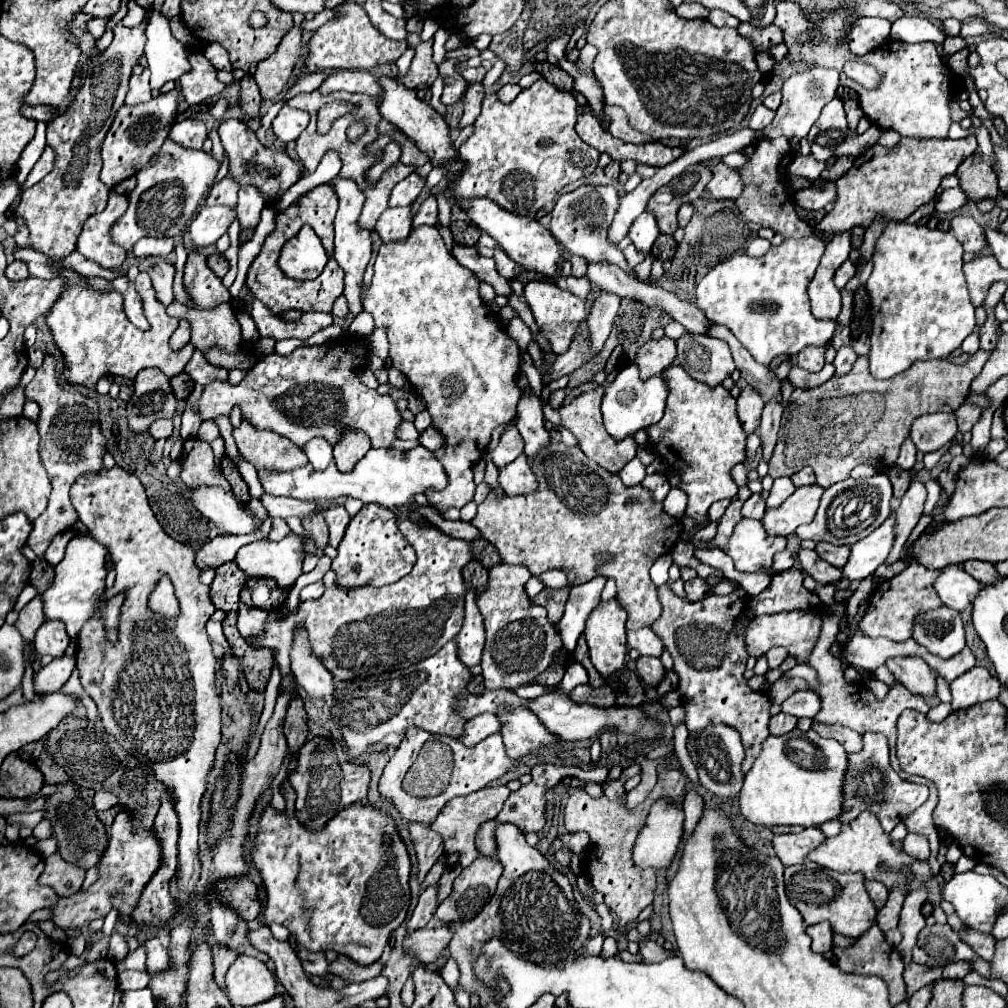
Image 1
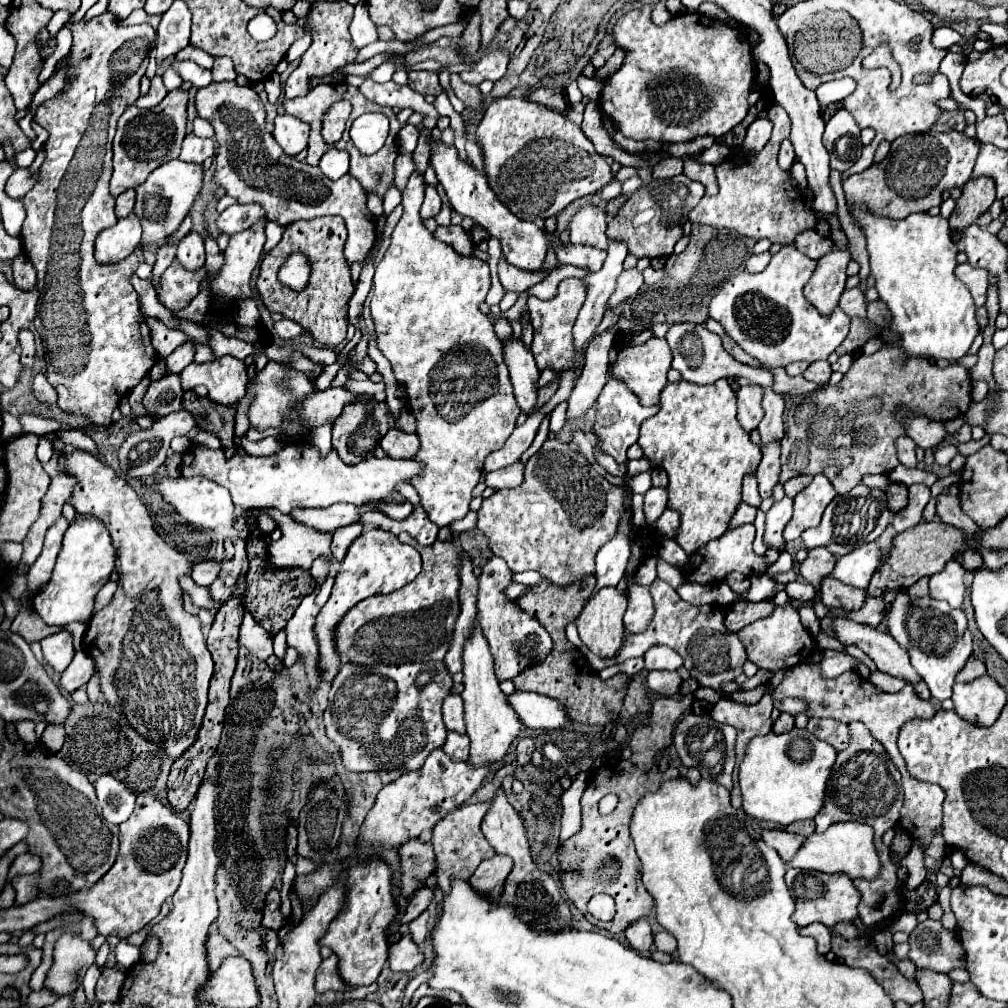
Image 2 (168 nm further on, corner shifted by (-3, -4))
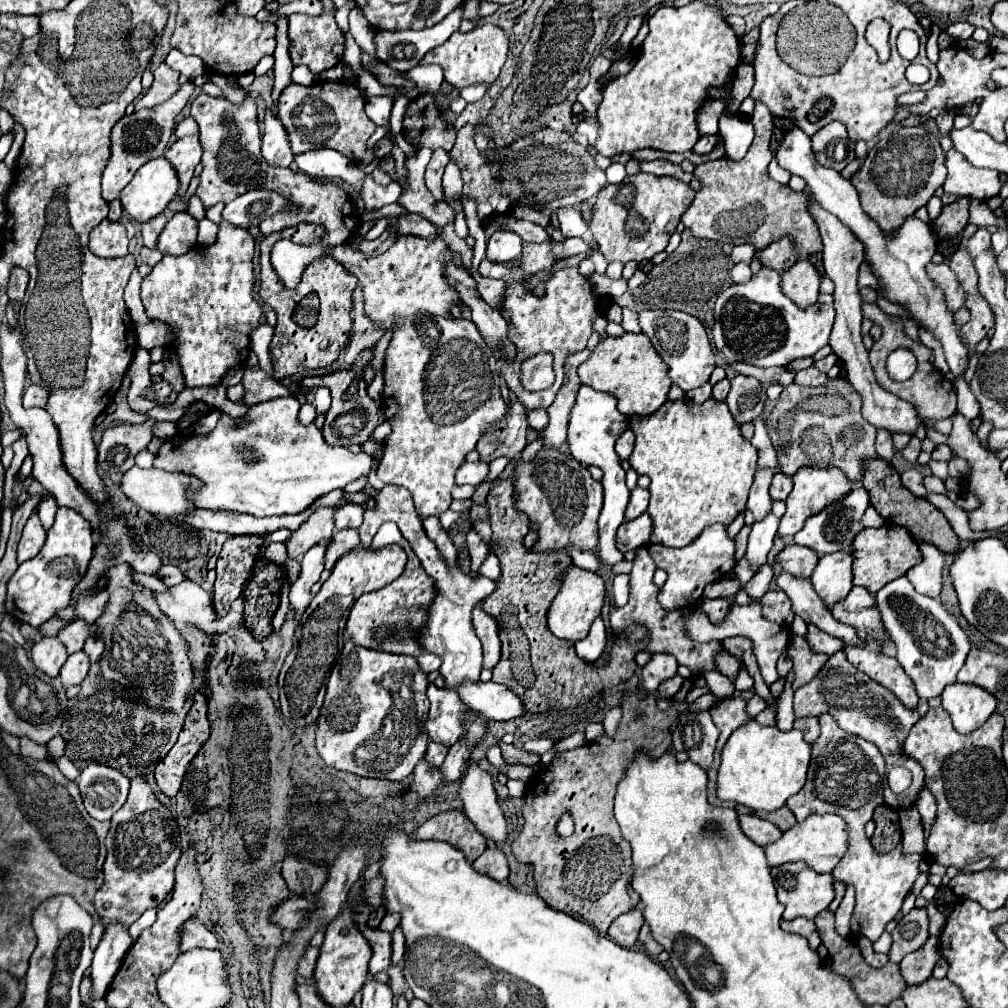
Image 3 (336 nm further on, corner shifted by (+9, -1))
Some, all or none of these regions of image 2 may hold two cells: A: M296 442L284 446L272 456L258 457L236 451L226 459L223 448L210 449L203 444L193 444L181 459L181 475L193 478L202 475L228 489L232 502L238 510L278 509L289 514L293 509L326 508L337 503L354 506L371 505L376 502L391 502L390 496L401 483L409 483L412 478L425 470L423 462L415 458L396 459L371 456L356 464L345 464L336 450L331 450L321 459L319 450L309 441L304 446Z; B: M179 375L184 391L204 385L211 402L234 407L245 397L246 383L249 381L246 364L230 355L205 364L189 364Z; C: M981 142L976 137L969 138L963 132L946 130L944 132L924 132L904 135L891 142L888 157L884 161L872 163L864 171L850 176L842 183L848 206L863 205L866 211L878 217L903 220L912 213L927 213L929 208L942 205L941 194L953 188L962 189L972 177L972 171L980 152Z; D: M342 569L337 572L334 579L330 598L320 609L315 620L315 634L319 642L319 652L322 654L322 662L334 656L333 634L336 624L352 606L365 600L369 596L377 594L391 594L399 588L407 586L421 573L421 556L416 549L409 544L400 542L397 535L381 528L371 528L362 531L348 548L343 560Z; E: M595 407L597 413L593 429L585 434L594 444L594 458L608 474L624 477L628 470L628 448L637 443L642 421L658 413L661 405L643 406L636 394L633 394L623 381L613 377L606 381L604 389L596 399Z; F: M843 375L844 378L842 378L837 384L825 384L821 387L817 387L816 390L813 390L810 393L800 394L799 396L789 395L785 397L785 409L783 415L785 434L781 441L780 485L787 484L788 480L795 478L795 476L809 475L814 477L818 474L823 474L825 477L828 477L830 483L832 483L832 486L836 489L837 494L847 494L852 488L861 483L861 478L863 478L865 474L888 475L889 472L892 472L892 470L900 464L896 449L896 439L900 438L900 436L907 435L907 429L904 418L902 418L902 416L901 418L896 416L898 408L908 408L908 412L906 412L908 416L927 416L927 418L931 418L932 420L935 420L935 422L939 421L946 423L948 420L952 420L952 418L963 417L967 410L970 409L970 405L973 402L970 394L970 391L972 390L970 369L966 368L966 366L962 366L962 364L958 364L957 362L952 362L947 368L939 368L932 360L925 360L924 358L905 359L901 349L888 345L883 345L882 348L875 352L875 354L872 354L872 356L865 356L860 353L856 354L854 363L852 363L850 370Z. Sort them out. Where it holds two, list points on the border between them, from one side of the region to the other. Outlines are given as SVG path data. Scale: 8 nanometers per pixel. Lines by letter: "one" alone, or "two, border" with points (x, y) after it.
A: one
B: one
C: one
D: one
E: two, border (593, 428), (593, 431), (600, 439), (600, 447), (617, 461), (626, 462)
F: one

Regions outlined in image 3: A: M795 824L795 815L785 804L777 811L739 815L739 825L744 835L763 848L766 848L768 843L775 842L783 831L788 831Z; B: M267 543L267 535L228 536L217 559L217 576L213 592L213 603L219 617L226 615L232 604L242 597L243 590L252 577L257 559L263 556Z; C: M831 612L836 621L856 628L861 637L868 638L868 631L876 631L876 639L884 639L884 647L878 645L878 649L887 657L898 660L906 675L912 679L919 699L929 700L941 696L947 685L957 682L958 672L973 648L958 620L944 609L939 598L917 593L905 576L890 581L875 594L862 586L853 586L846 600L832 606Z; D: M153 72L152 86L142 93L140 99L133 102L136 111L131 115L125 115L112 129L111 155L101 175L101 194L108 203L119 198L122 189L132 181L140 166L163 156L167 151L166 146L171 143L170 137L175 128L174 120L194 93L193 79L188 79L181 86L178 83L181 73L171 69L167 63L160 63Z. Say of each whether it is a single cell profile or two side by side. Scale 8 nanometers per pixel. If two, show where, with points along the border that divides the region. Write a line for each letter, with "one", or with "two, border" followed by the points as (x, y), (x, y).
A: two, border (754, 814), (769, 820), (782, 831)
B: one
C: two, border (875, 594), (874, 598), (880, 614), (880, 620), (895, 646), (896, 657)
D: two, border (181, 86), (162, 103), (153, 107), (144, 107), (136, 110)

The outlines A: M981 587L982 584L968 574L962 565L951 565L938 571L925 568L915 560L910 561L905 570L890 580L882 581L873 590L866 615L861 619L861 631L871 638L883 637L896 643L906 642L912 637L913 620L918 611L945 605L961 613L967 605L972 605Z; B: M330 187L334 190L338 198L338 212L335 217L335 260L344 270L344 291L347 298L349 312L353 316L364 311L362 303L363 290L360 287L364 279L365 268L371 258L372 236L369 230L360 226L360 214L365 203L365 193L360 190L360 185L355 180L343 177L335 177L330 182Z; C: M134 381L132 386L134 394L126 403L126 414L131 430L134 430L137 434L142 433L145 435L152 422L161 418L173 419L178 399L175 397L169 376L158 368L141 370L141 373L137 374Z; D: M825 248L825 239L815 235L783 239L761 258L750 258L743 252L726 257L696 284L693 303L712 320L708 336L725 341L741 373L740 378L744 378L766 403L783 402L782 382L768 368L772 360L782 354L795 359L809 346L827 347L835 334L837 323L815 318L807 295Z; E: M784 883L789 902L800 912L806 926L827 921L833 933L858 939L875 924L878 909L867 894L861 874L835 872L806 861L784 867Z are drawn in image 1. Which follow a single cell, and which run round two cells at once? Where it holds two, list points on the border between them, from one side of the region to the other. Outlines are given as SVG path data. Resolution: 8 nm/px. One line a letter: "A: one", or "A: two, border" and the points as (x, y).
A: two, border (940, 571), (932, 582), (932, 588), (942, 604)
B: one
C: one
D: two, border (712, 323), (724, 325), (756, 361), (767, 366)
E: one

